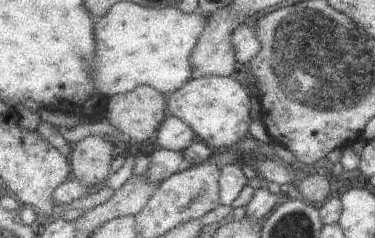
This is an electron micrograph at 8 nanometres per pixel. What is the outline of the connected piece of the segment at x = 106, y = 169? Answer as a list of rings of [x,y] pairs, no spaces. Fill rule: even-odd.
[[[105,135],[86,136],[72,145],[69,154],[75,179],[90,190],[100,190],[105,179],[113,174],[111,160],[115,155],[113,142]]]

